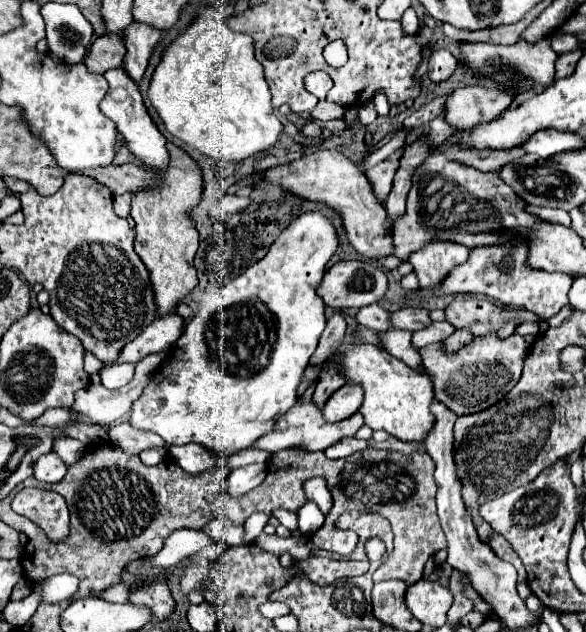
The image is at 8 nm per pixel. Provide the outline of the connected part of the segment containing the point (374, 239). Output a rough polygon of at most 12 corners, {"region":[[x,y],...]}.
{"region":[[337,150],[269,168],[259,184],[341,212],[351,246],[391,256],[393,224]]}

